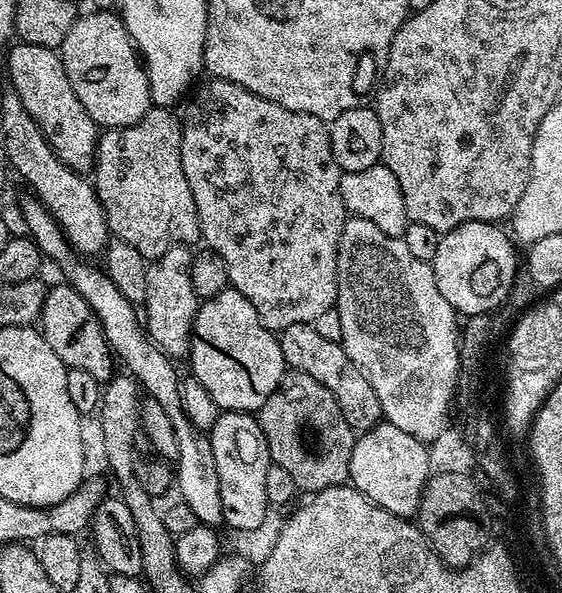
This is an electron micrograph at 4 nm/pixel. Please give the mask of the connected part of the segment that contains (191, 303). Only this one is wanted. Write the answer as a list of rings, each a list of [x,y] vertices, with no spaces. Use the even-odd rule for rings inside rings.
[[[188,245],[172,246],[163,252],[163,256],[149,262],[147,272],[147,296],[143,303],[143,325],[149,331],[149,339],[156,344],[163,353],[174,360],[184,359],[189,352],[189,338],[193,334],[193,321],[197,315],[199,299],[191,288],[191,260],[194,251]]]

